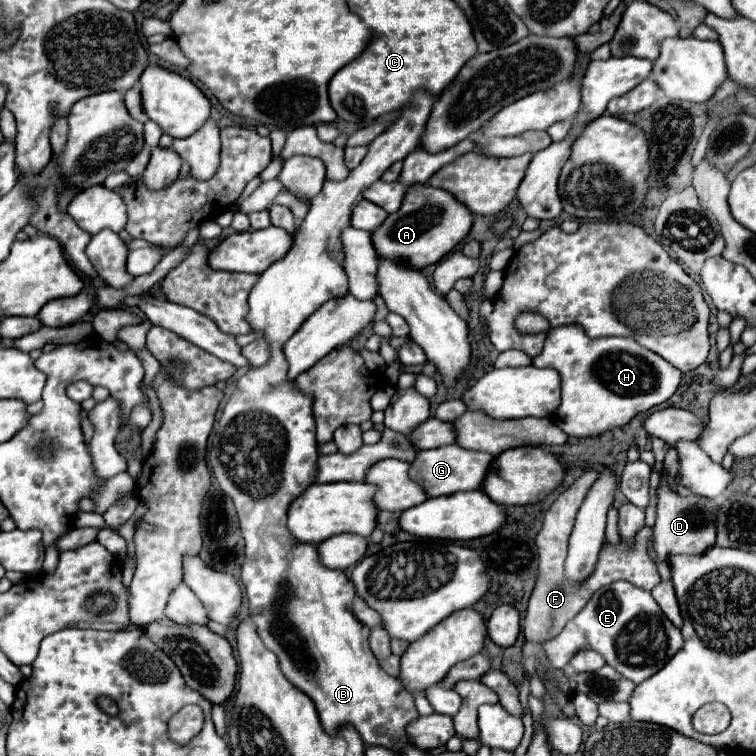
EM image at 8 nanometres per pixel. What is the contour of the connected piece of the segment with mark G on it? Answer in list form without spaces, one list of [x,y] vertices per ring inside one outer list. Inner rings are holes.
[[[452,443],[452,445],[446,445],[446,447],[420,451],[416,461],[410,467],[410,477],[416,479],[424,487],[428,497],[452,495],[452,493],[458,493],[458,491],[474,491],[474,489],[480,489],[492,461],[494,461],[494,455],[490,455],[490,453],[468,451],[468,449]]]

